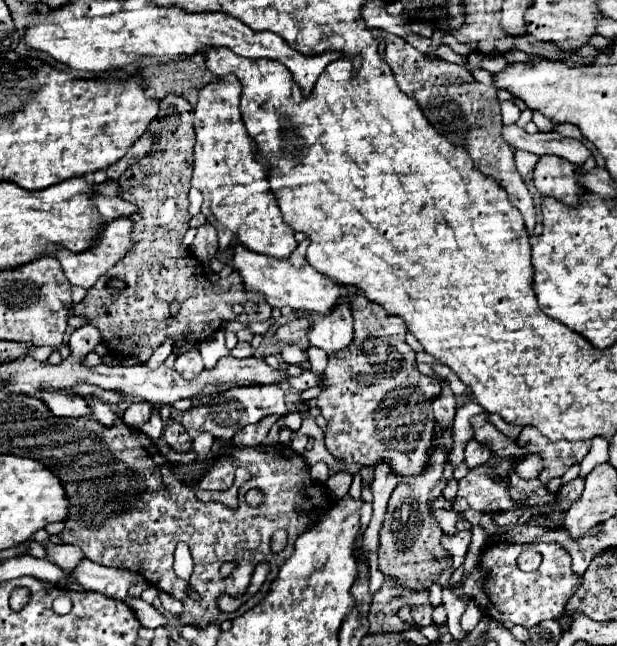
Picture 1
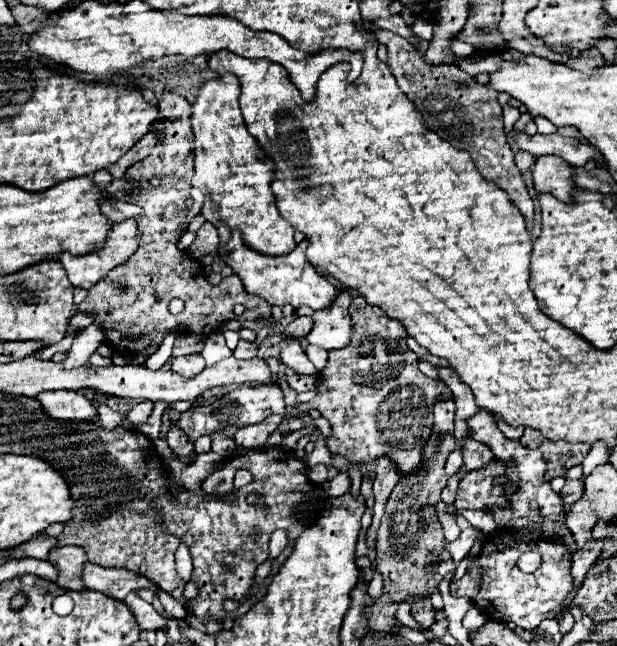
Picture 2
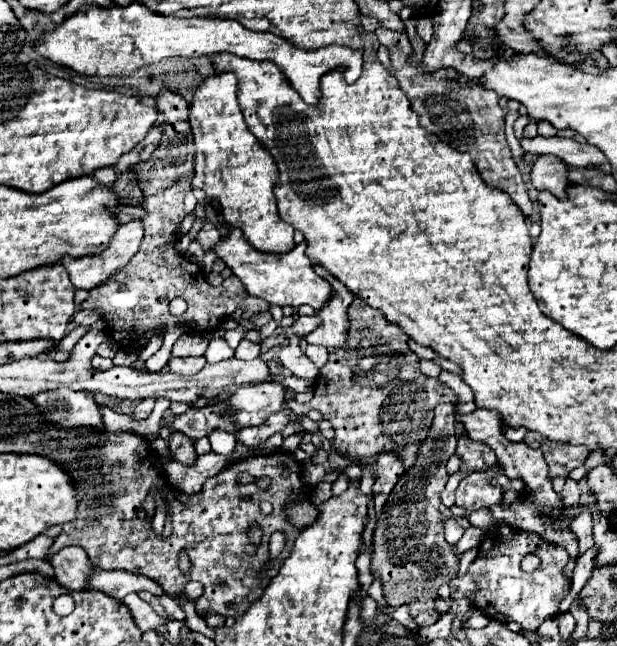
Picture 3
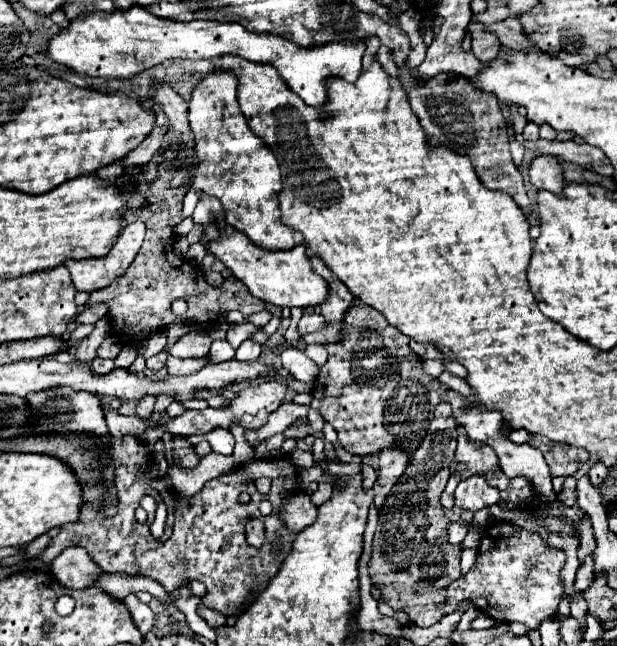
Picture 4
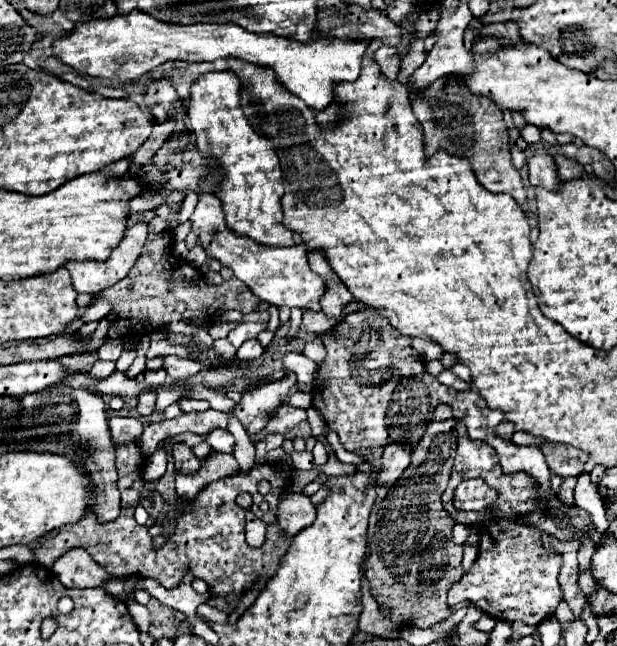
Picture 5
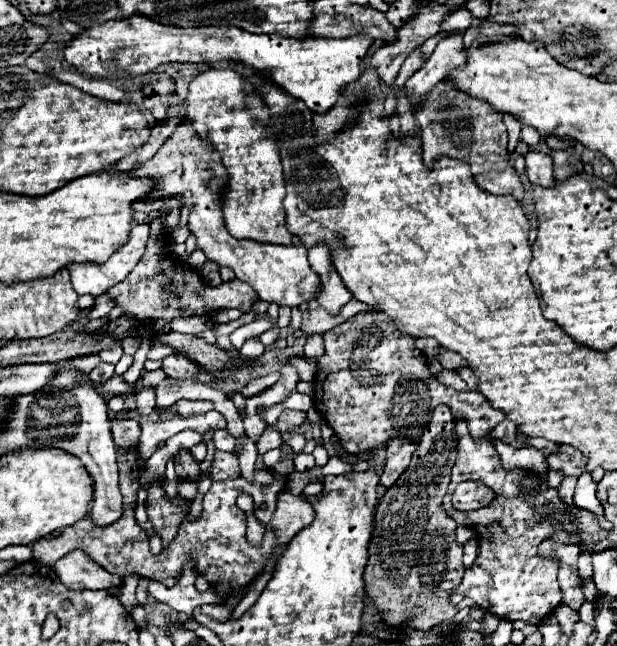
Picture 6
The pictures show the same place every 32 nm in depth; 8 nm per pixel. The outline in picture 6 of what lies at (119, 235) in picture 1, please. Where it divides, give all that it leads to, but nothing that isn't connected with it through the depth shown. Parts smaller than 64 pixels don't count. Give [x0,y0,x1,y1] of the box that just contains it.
[68,224,150,298]

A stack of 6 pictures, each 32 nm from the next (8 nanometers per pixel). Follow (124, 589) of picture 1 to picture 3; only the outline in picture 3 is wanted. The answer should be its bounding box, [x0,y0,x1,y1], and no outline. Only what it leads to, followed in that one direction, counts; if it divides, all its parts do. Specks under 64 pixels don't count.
[88,568,164,600]

